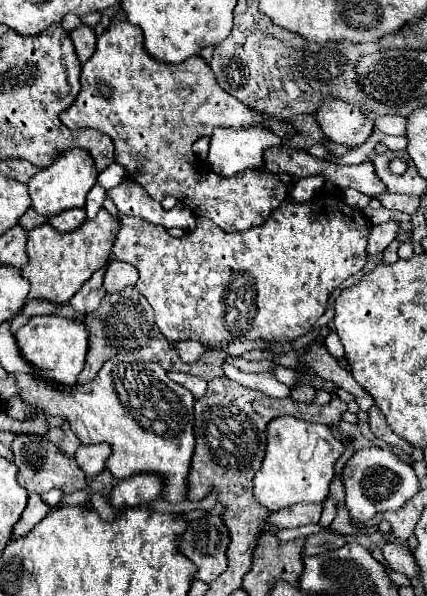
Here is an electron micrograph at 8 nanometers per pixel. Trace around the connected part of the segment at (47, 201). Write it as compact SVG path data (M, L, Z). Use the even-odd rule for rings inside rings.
M72 149L66 151L66 155L62 153L62 157L58 157L54 161L54 165L40 169L28 183L28 193L32 199L32 209L38 215L58 215L60 211L66 209L74 209L74 207L84 207L86 203L86 195L88 191L94 187L96 183L96 169L94 169L94 161L90 159L90 155L86 151L80 149Z

